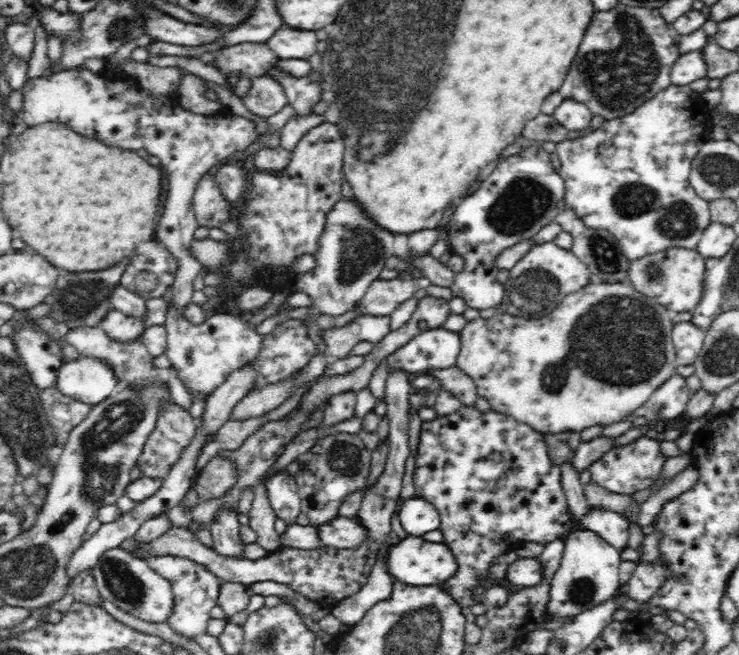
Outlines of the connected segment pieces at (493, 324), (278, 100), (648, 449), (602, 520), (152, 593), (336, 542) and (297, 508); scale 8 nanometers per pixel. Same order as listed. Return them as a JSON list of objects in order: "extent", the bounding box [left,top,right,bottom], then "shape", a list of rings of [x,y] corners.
[{"extent":[456,281,677,435],"shape":[[[592,281],[584,288],[572,292],[565,296],[558,306],[547,315],[537,319],[520,318],[506,312],[503,314],[495,314],[489,319],[482,317],[467,322],[462,331],[458,333],[460,337],[460,350],[457,352],[456,366],[470,376],[477,387],[477,396],[482,397],[490,403],[492,411],[500,412],[500,414],[512,416],[519,420],[520,423],[526,423],[532,426],[536,431],[543,435],[552,433],[581,433],[591,426],[610,426],[610,424],[626,421],[633,418],[635,411],[644,406],[644,404],[652,397],[652,394],[666,380],[677,374],[675,348],[671,337],[674,324],[672,318],[676,313],[665,306],[658,304],[653,298],[644,296],[638,292],[631,282],[609,282]]]},{"extent":[241,74,288,119],"shape":[[[266,74],[251,80],[250,88],[241,100],[251,113],[263,119],[280,112],[288,104],[284,89]]]},{"extent":[588,436,666,495],"shape":[[[642,436],[627,446],[612,448],[600,460],[593,462],[588,469],[591,472],[591,482],[616,494],[631,495],[638,490],[650,488],[658,480],[666,459],[656,439]]]},{"extent":[577,506,628,551],"shape":[[[593,506],[591,512],[582,521],[578,521],[577,527],[598,533],[621,551],[628,544],[628,524],[622,515]]]},{"extent":[90,548,172,622],"shape":[[[110,548],[90,570],[96,579],[97,589],[105,600],[146,622],[162,622],[172,610],[172,585],[169,580],[154,572],[144,559],[130,554],[126,549]]]},{"extent":[315,517,365,547],"shape":[[[337,517],[315,528],[323,546],[355,547],[365,537],[365,530],[358,525],[356,518]]]},{"extent":[266,469,301,526],"shape":[[[282,469],[267,478],[266,487],[275,516],[282,519],[286,526],[297,524],[298,516],[301,514],[301,498],[294,476]]]}]

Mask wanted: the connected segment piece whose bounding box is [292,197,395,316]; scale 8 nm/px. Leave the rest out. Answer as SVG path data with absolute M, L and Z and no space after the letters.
M344 197L327 214L319 250L312 255L315 267L297 276L292 290L308 294L321 314L340 316L351 311L374 280L388 275L386 260L395 255L394 234L373 224L356 206L353 198Z

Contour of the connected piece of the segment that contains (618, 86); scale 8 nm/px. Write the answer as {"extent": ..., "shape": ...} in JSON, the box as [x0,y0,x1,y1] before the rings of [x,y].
{"extent":[560,2,682,119],"shape":[[[619,2],[618,6],[608,12],[596,12],[572,62],[572,68],[560,88],[560,94],[566,100],[586,102],[585,105],[590,106],[593,116],[610,119],[616,118],[616,114],[628,114],[628,110],[636,110],[636,106],[671,85],[673,64],[682,55],[679,50],[681,38],[673,24],[664,21],[658,8],[632,7]]]}

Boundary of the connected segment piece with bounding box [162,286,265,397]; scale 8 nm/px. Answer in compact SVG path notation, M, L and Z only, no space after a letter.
M171 287L162 294L166 301L167 348L166 354L172 367L178 372L190 395L213 394L232 374L253 361L263 345L265 336L256 332L255 326L248 321L248 316L231 313L217 313L206 318L202 324L192 324L175 307Z

